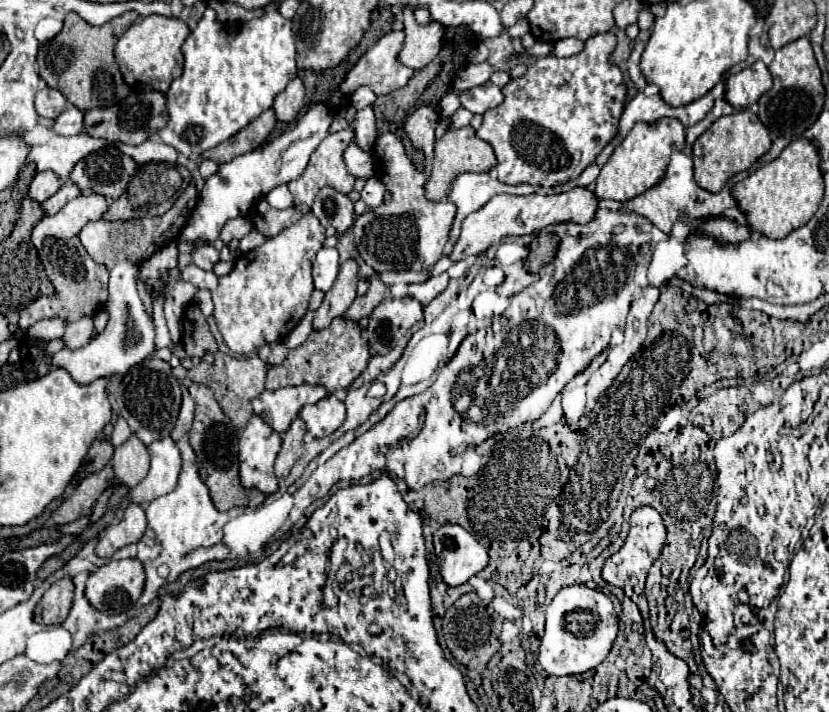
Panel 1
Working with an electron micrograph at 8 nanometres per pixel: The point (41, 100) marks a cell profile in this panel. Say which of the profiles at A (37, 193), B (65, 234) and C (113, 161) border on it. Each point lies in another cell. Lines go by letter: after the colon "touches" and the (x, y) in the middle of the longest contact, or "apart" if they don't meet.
A: apart
B: apart
C: apart

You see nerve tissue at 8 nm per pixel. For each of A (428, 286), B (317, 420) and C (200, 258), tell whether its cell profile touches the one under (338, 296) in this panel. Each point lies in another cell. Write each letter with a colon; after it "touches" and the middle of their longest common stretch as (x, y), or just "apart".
A: apart
B: apart
C: apart

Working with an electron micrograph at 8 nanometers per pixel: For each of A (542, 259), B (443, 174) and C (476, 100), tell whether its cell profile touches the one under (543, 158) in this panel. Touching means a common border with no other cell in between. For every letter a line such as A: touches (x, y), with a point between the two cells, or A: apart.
A: apart
B: touches (490, 146)
C: touches (499, 104)

